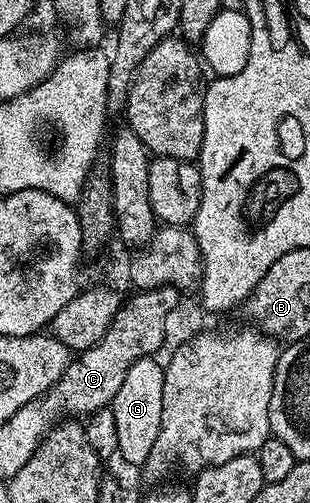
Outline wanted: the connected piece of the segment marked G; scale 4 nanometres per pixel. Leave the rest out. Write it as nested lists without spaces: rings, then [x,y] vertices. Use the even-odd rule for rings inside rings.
[[[156,357],[138,359],[129,368],[124,382],[114,396],[110,407],[117,425],[118,457],[135,468],[142,467],[160,433],[162,399],[164,397],[164,367]]]

